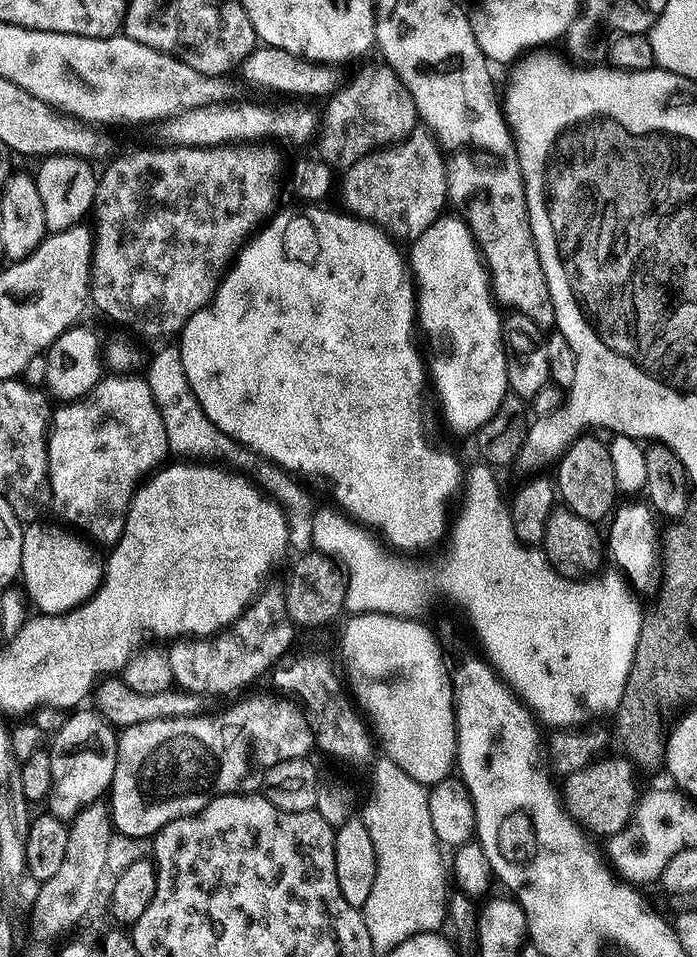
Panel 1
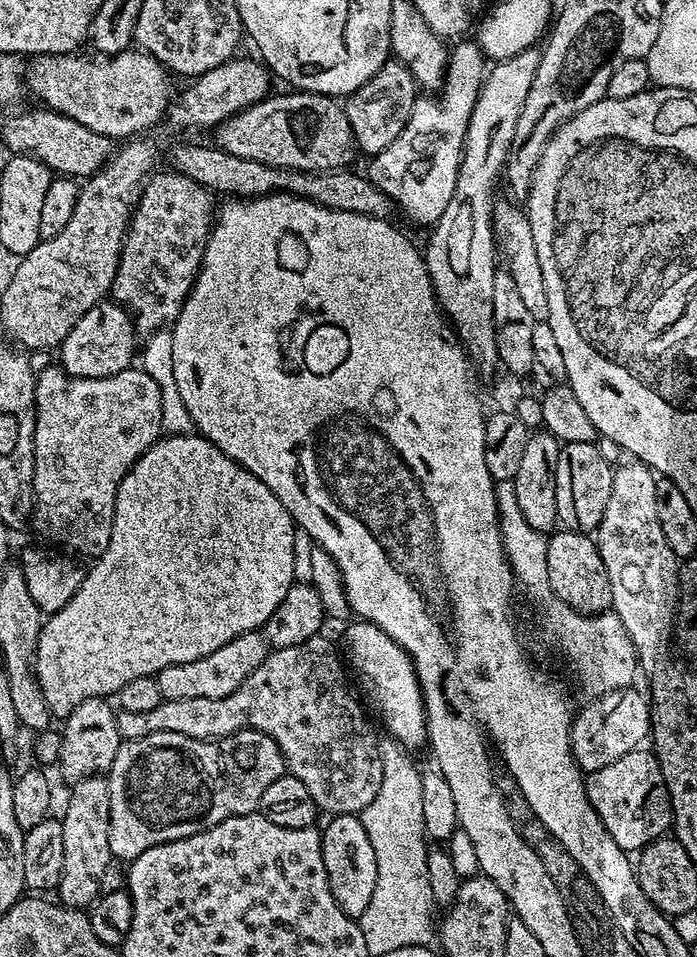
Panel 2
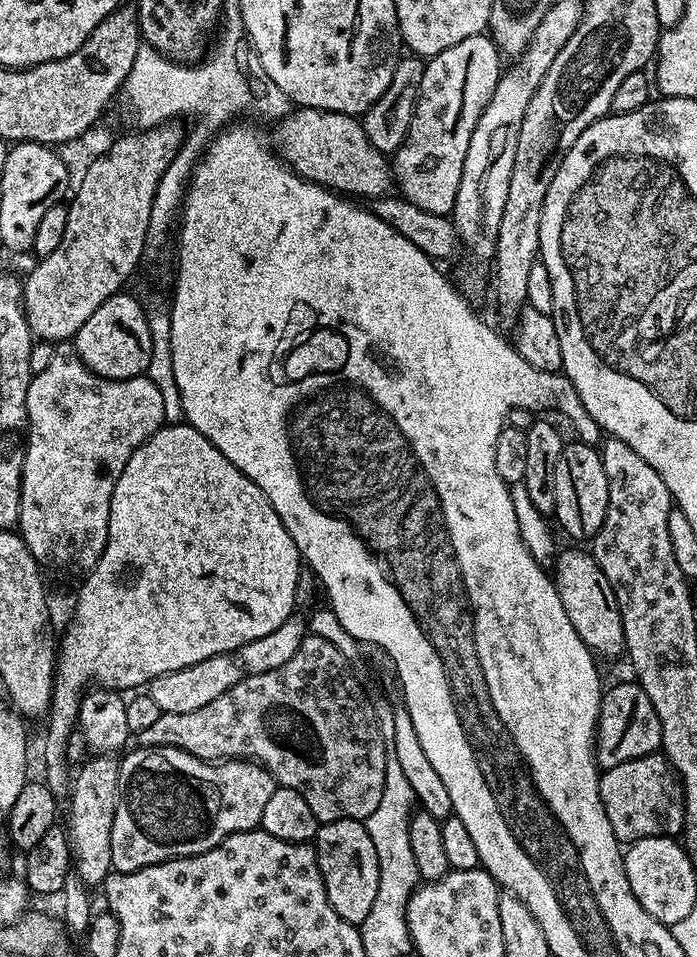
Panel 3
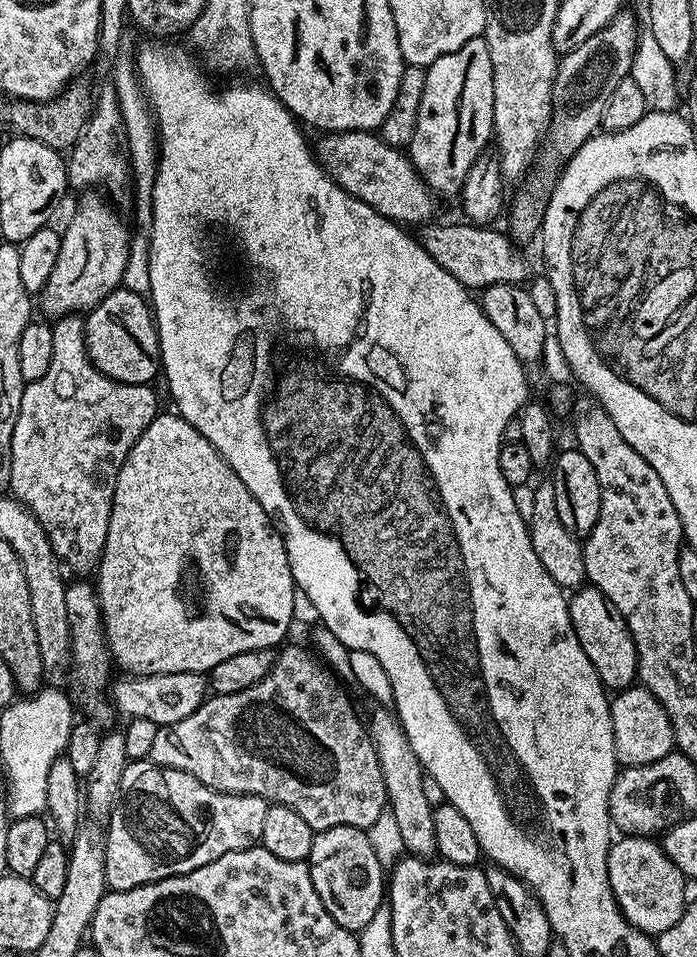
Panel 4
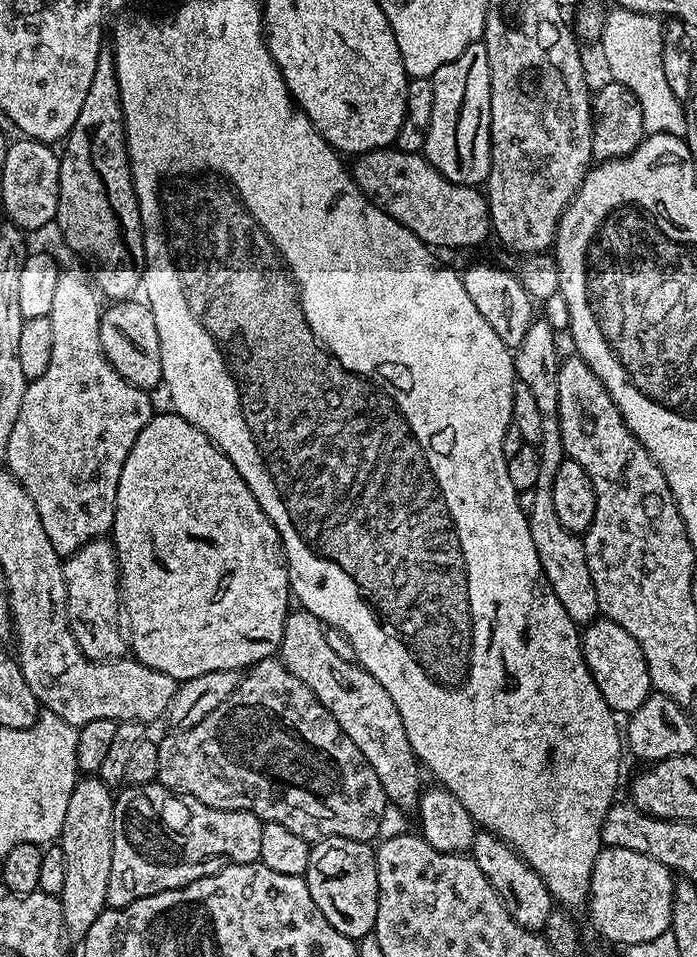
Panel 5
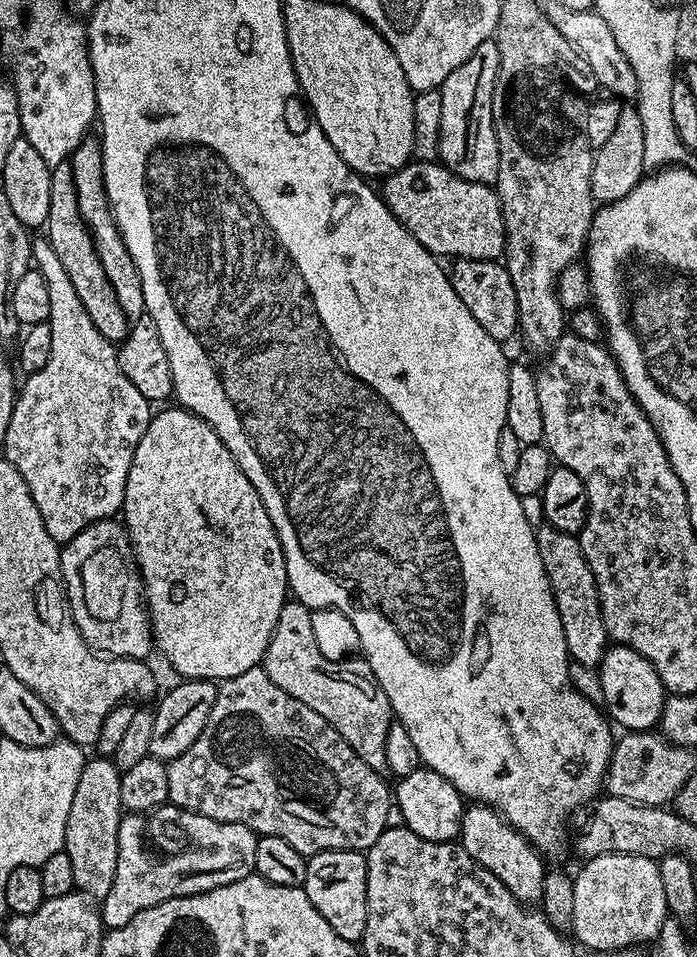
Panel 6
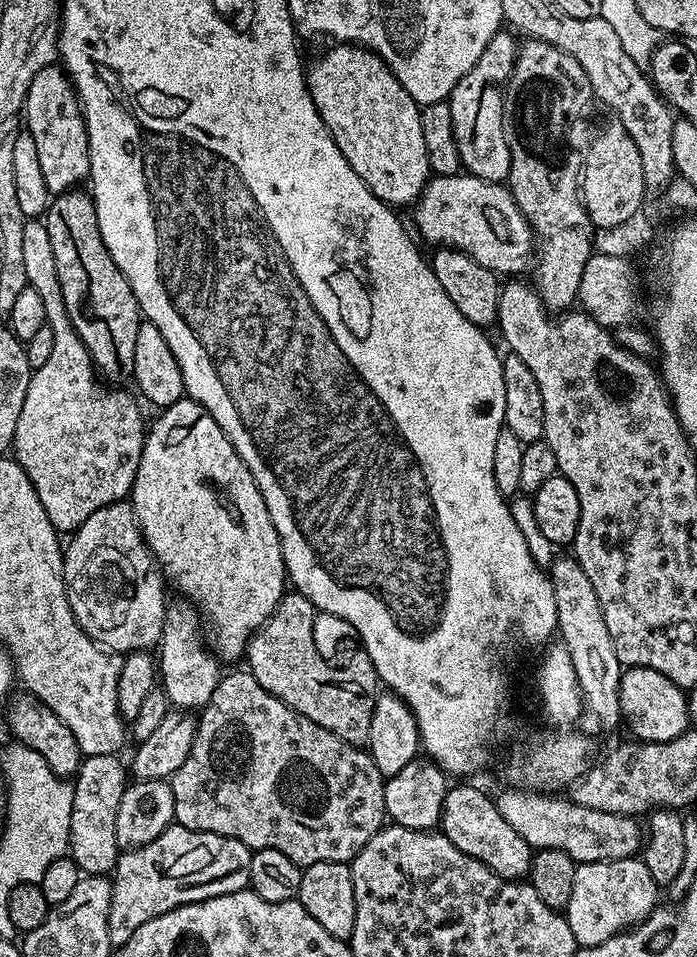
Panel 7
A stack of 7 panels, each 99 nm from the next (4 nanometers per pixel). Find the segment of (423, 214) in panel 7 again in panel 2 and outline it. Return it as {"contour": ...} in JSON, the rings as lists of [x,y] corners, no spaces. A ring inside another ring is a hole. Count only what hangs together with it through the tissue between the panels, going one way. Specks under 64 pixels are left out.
{"contour":[[[288,90],[285,96],[270,94],[254,106],[231,116],[219,125],[215,143],[224,152],[240,159],[253,160],[276,168],[289,168],[302,172],[335,172],[349,167],[348,164],[358,156],[356,139],[352,137],[350,122],[343,107],[333,97],[323,96],[317,92]]]}

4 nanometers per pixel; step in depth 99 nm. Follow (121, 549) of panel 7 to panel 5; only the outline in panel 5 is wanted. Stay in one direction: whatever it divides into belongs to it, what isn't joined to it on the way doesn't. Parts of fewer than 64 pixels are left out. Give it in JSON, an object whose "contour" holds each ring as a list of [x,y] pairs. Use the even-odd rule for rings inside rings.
{"contour":[[[111,539],[92,540],[63,561],[66,582],[66,602],[68,603],[68,625],[89,660],[107,662],[121,659],[126,652],[126,632],[122,627],[122,601],[120,598],[120,568],[116,565],[116,547]]]}

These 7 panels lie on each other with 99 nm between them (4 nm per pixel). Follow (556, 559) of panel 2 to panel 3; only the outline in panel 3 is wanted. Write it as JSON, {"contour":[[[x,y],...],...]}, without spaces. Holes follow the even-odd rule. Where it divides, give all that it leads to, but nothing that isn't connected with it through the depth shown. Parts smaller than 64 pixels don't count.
{"contour":[[[568,546],[560,557],[557,555],[556,572],[554,579],[558,598],[562,598],[562,607],[566,609],[566,618],[570,618],[570,626],[578,630],[582,642],[597,657],[625,655],[624,651],[624,627],[622,626],[622,614],[616,601],[614,590],[602,574],[602,566],[593,558],[591,551],[580,546]]]}

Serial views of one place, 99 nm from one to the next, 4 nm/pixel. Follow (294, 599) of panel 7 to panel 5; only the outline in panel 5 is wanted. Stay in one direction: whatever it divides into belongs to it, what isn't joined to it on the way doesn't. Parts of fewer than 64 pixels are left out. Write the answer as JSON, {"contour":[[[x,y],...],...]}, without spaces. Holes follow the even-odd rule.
{"contour":[[[303,610],[289,611],[278,659],[288,667],[290,674],[294,674],[294,678],[310,688],[318,702],[330,710],[334,722],[342,726],[346,738],[362,750],[362,758],[370,762],[370,770],[374,770],[374,774],[378,774],[378,782],[382,782],[389,805],[415,809],[422,791],[422,765],[410,746],[410,738],[406,738],[406,726],[402,726],[398,706],[394,706],[394,698],[386,694],[382,682],[375,680],[359,664],[338,658],[338,654],[330,650],[330,642],[326,642],[325,625],[314,614]]]}

